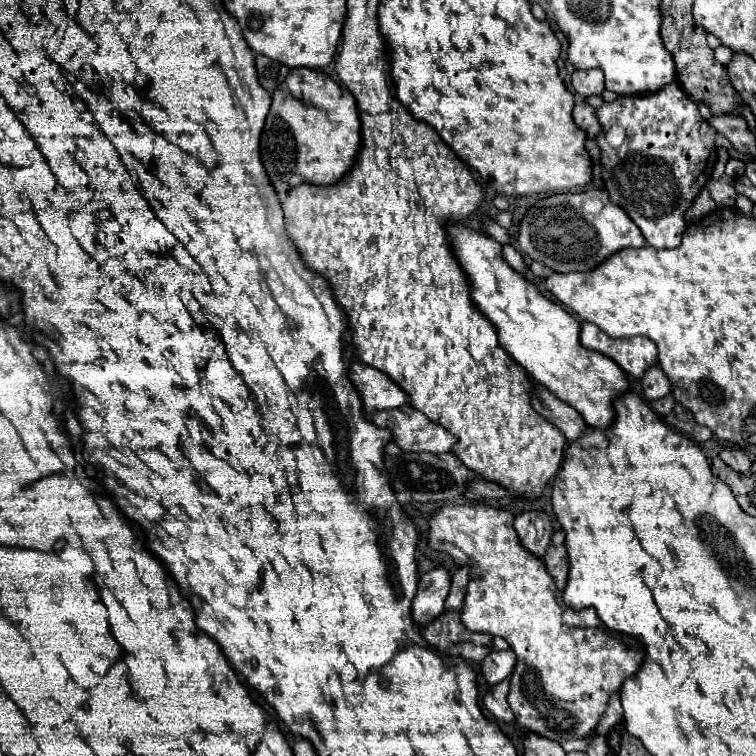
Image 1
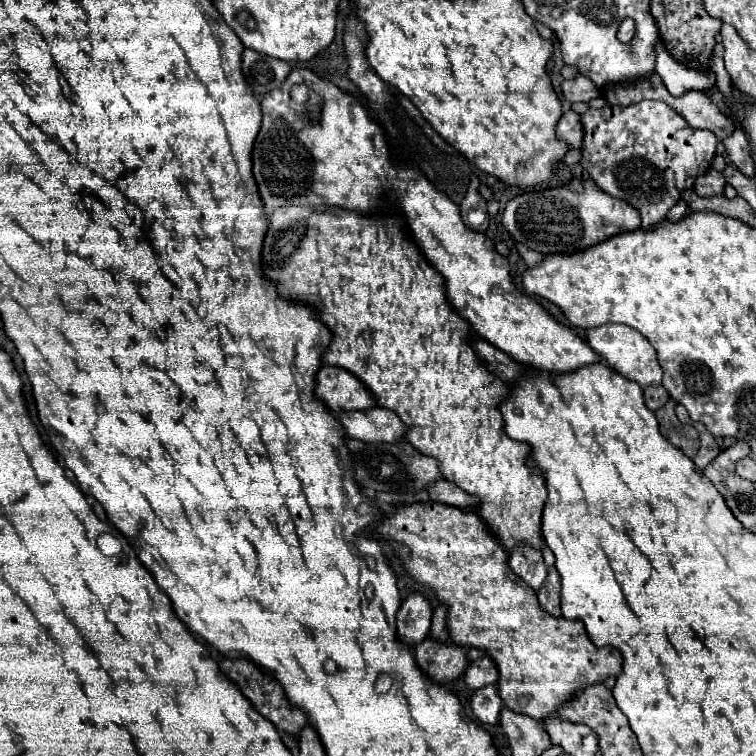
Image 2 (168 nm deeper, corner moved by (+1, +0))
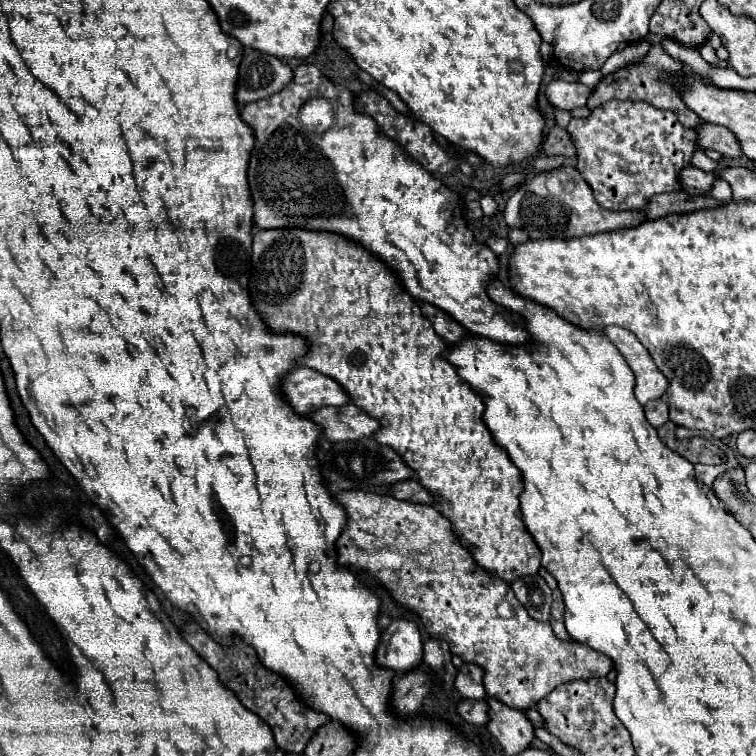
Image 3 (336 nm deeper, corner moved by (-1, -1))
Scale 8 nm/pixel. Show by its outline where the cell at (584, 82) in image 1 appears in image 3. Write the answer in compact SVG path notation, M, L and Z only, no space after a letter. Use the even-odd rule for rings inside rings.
M553 80L547 86L547 98L555 108L561 110L573 110L579 106L585 106L591 96L591 88L581 82L563 82Z

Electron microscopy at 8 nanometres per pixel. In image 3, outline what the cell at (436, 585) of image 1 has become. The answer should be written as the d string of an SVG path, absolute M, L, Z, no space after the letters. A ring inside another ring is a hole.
M397 618L383 632L377 648L377 664L395 672L407 672L423 662L423 640L419 626L409 618Z

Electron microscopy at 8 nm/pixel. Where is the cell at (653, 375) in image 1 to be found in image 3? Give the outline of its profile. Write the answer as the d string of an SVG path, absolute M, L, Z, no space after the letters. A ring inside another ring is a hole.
M651 400L645 404L645 416L647 420L659 428L669 420L669 412L667 412L667 404L663 400Z

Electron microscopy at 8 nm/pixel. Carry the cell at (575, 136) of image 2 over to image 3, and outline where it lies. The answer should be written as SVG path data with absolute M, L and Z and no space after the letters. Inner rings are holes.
M551 128L545 142L543 142L543 150L547 156L567 156L567 158L575 158L575 148L571 144L571 134L565 128Z

